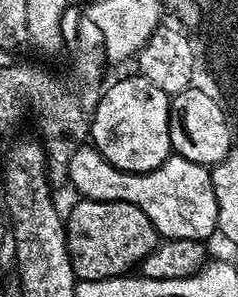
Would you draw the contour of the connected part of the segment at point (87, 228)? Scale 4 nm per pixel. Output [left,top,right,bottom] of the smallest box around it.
[64,199,160,281]

